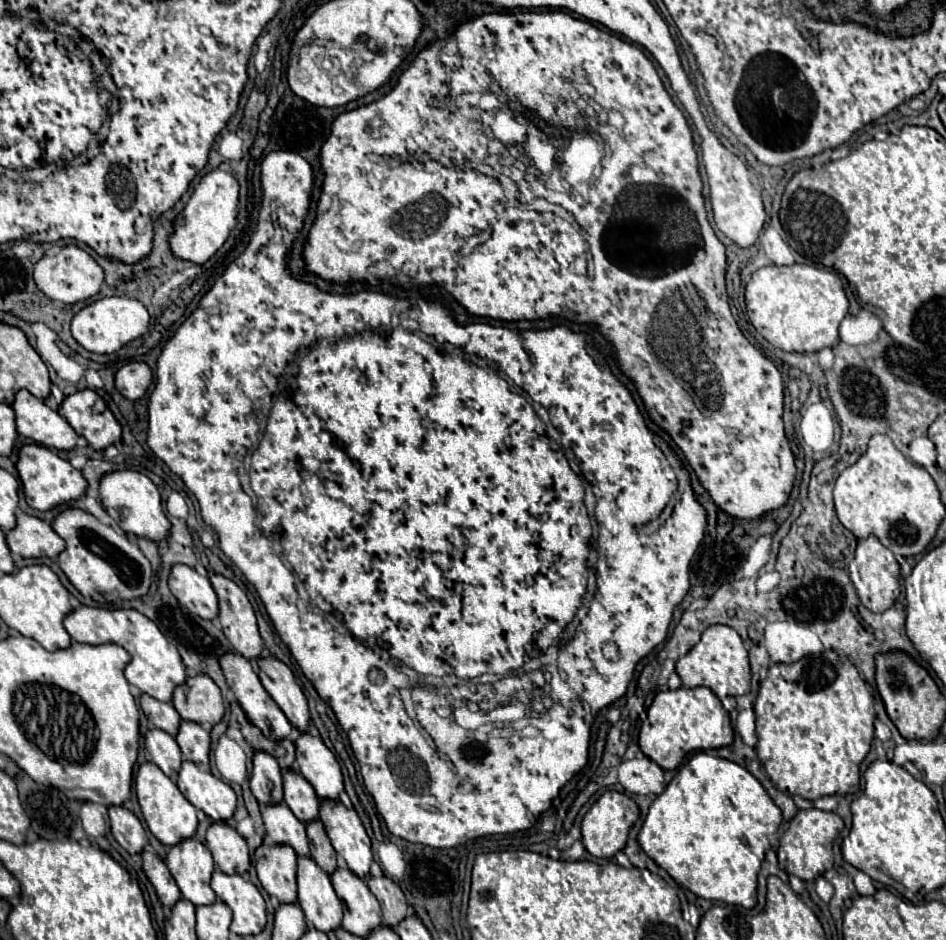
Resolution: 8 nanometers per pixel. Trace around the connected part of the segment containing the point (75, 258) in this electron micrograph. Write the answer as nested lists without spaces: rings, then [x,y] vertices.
[[[68,244],[68,246],[60,248],[60,252],[56,256],[44,256],[34,264],[34,280],[36,280],[36,286],[50,300],[74,304],[74,302],[80,302],[80,300],[86,300],[86,298],[98,294],[98,290],[104,282],[104,270],[98,266],[98,262],[88,252],[84,252],[76,244]]]

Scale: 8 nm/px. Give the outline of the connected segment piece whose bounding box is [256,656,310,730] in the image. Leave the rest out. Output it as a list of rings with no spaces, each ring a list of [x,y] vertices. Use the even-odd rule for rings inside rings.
[[[274,656],[256,658],[256,668],[262,686],[274,698],[274,702],[280,706],[292,726],[296,726],[298,730],[306,730],[310,720],[308,702],[304,692],[296,684],[292,670]]]

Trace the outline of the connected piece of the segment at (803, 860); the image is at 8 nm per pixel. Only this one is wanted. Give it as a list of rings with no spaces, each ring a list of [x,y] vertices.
[[[816,808],[798,810],[798,814],[790,820],[788,830],[780,838],[778,848],[780,868],[786,870],[788,874],[798,876],[800,880],[816,880],[820,874],[832,868],[832,844],[842,828],[844,822],[836,812],[824,812]]]

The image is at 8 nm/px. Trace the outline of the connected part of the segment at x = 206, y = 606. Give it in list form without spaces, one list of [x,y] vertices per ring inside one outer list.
[[[174,564],[168,578],[170,592],[192,614],[212,620],[218,614],[218,598],[210,580],[186,564]]]

